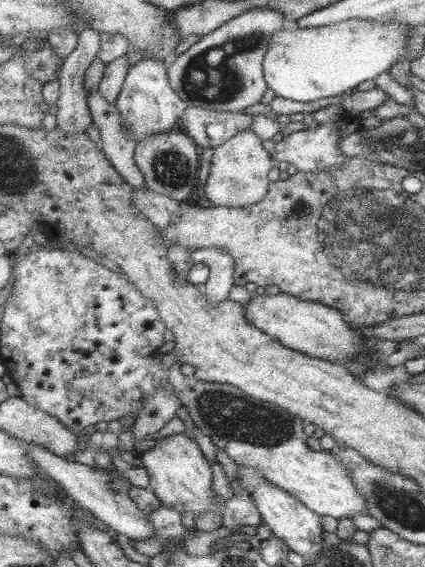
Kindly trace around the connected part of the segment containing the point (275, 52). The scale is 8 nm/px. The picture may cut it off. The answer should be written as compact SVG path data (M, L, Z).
M352 19L320 28L298 28L295 31L281 30L270 42L270 51L264 60L265 79L276 96L295 100L296 102L314 102L323 98L343 96L366 80L374 80L376 76L389 72L400 58L409 55L406 42L405 22L376 22Z

